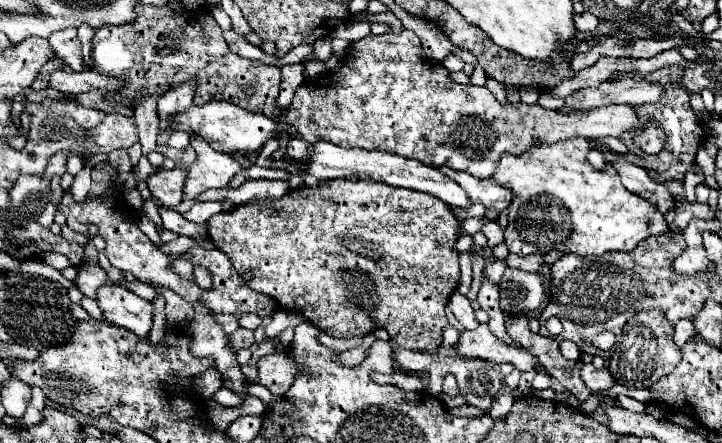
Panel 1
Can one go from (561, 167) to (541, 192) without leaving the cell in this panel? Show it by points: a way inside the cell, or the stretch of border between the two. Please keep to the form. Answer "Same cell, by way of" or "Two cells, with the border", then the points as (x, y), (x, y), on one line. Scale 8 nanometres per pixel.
Same cell, by way of (550, 183)

